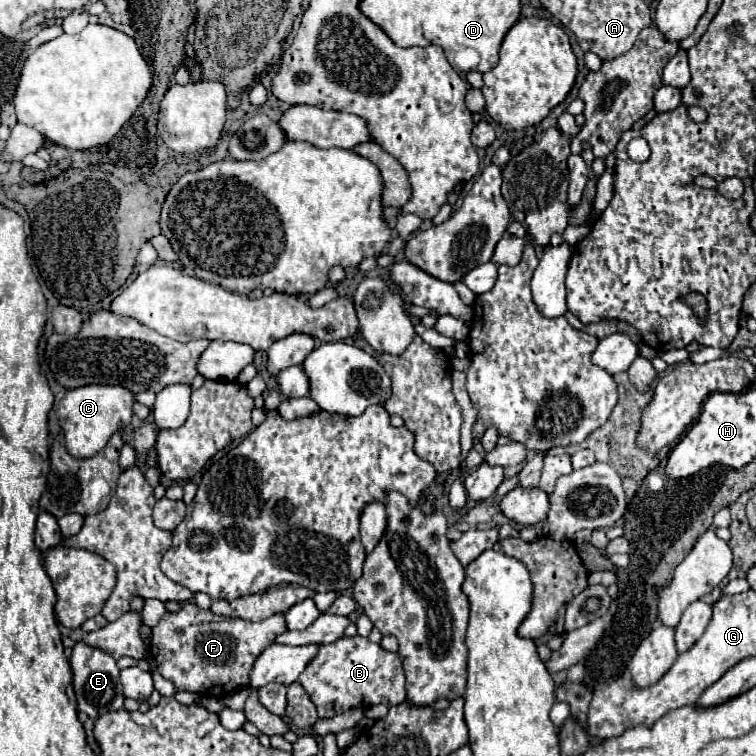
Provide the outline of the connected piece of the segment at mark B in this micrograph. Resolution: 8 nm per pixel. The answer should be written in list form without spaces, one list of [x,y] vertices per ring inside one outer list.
[[[343,636],[337,642],[319,646],[317,656],[307,664],[297,682],[315,704],[319,720],[337,716],[337,706],[339,714],[343,714],[351,708],[367,708],[371,704],[397,706],[407,698],[405,672],[399,654],[385,652],[379,644],[371,644],[369,638],[363,636]]]

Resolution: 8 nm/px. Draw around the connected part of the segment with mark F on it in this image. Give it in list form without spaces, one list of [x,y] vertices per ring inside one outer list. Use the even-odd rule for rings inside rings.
[[[185,602],[179,612],[167,612],[153,628],[151,656],[159,664],[161,676],[171,680],[177,690],[221,698],[249,684],[249,670],[255,656],[259,656],[259,652],[285,630],[283,614],[273,614],[259,622],[247,622],[241,618],[223,618],[211,610],[199,608],[195,602]]]

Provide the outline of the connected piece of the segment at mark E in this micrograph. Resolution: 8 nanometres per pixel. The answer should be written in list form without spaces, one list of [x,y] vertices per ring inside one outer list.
[[[79,640],[73,646],[73,654],[71,654],[69,664],[73,670],[73,690],[77,696],[77,708],[81,712],[85,712],[91,720],[95,720],[101,714],[123,708],[125,696],[123,696],[121,682],[119,682],[119,668],[117,668],[115,658],[111,654]]]

